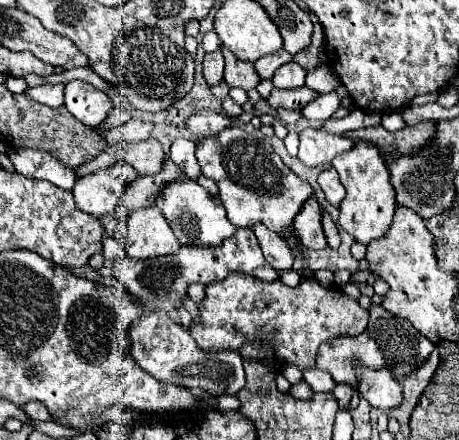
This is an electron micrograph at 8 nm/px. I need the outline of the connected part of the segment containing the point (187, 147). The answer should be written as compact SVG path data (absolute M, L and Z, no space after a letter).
M179 138L179 140L173 140L171 154L169 154L173 164L179 166L189 180L197 180L201 176L201 168L195 158L195 148L197 148L197 144L193 140Z

